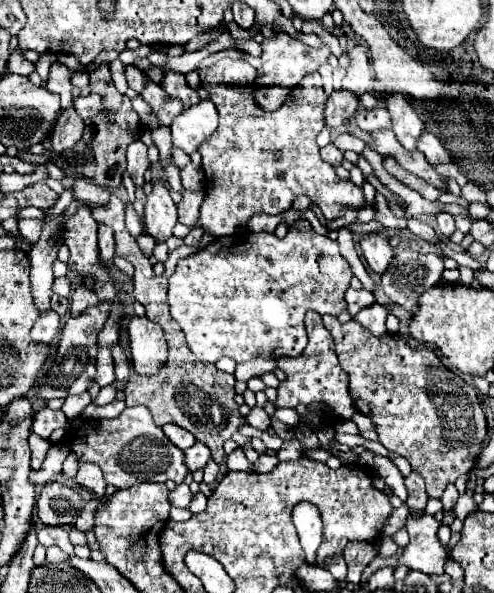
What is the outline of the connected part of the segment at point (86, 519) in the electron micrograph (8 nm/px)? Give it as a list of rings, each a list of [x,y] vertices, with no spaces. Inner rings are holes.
[[[93,498],[93,500],[89,500],[85,506],[83,506],[83,510],[81,510],[81,514],[77,516],[77,520],[75,520],[75,528],[77,530],[83,530],[83,532],[87,532],[87,530],[91,530],[93,528],[93,518],[95,518],[95,510],[99,508],[99,502]]]

